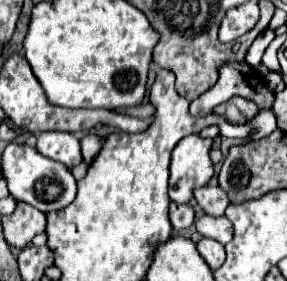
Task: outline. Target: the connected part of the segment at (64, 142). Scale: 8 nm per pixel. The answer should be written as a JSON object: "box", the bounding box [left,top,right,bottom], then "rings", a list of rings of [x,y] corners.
{"box":[37,133,83,169],"rings":[[[41,133],[37,137],[37,151],[49,159],[55,159],[69,169],[83,161],[79,139],[71,133]]]}

